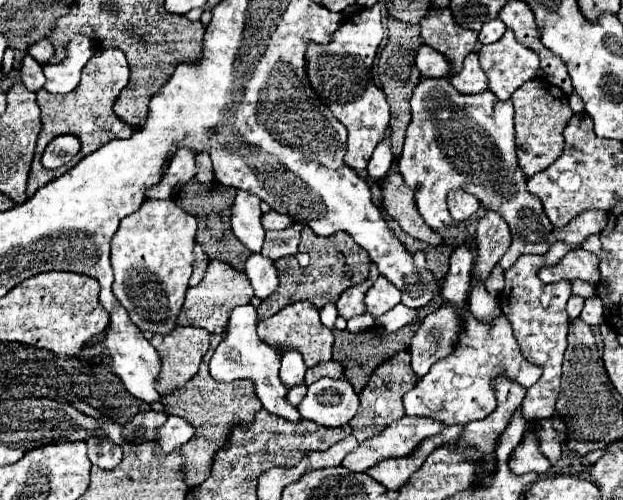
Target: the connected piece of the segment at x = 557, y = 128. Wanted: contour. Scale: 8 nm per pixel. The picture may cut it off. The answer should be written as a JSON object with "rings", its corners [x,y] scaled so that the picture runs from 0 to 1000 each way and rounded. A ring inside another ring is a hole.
{"rings":[[[852,158],[839,166],[820,190],[827,214],[827,266],[830,266],[830,314],[833,334],[846,354],[878,338],[904,302],[904,258],[920,234],[910,190],[897,182],[897,174],[881,170],[875,158]],[[884,182],[884,186],[881,186]]]}

